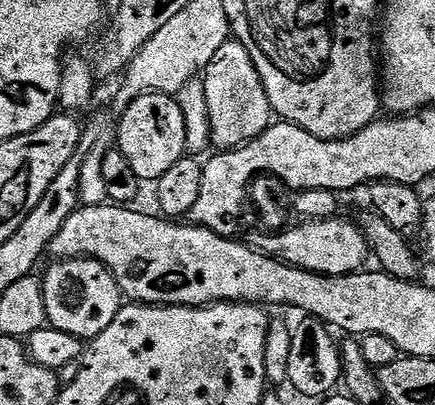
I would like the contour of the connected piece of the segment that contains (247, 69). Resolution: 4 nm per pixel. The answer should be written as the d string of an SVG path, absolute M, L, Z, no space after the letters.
M235 38L221 46L203 73L206 114L209 116L209 139L217 150L239 148L269 129L271 109L263 82L247 54Z

